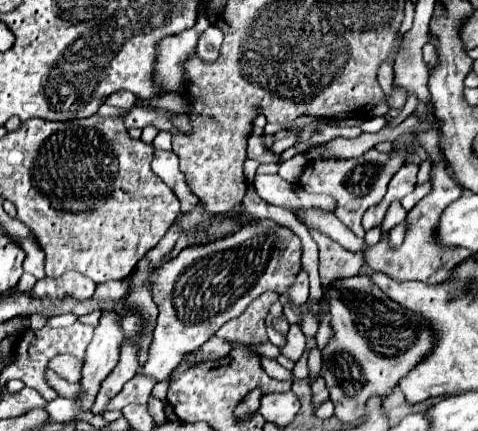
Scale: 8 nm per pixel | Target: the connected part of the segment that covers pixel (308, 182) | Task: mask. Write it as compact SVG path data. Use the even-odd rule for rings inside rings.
M408 138L402 148L394 148L392 152L378 152L378 150L368 150L358 158L318 158L310 160L308 166L302 172L300 178L300 188L306 192L324 192L330 194L338 200L336 216L342 224L346 224L358 238L364 238L364 228L360 224L362 214L366 208L378 204L388 188L390 178L400 170L400 164L406 162L406 158L414 152L416 140Z

